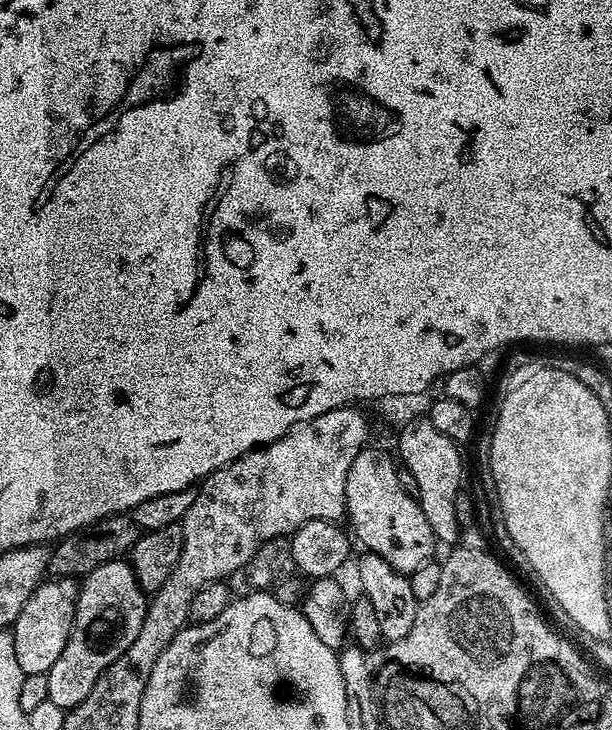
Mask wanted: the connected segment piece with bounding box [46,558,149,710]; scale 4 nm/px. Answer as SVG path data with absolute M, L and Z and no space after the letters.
M121 558L111 560L102 566L98 566L93 572L89 572L83 577L80 584L80 593L76 603L76 613L74 614L74 626L70 630L70 638L66 642L66 650L58 654L58 662L46 673L48 677L48 700L65 710L78 706L90 690L94 690L94 682L138 638L138 630L142 630L142 618L146 618L149 597L146 595L143 586L138 582L134 574L131 563L127 559Z

